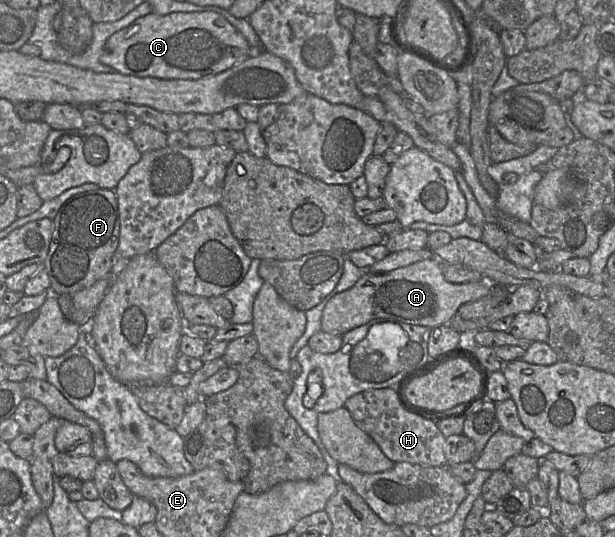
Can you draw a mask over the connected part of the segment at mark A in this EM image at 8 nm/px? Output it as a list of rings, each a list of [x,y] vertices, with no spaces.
[[[433,257],[391,271],[363,270],[361,277],[351,288],[338,293],[327,302],[322,312],[321,330],[343,335],[379,318],[435,328],[449,324],[460,306],[486,296],[491,285],[496,284],[486,280],[448,282],[443,275],[443,262]]]

